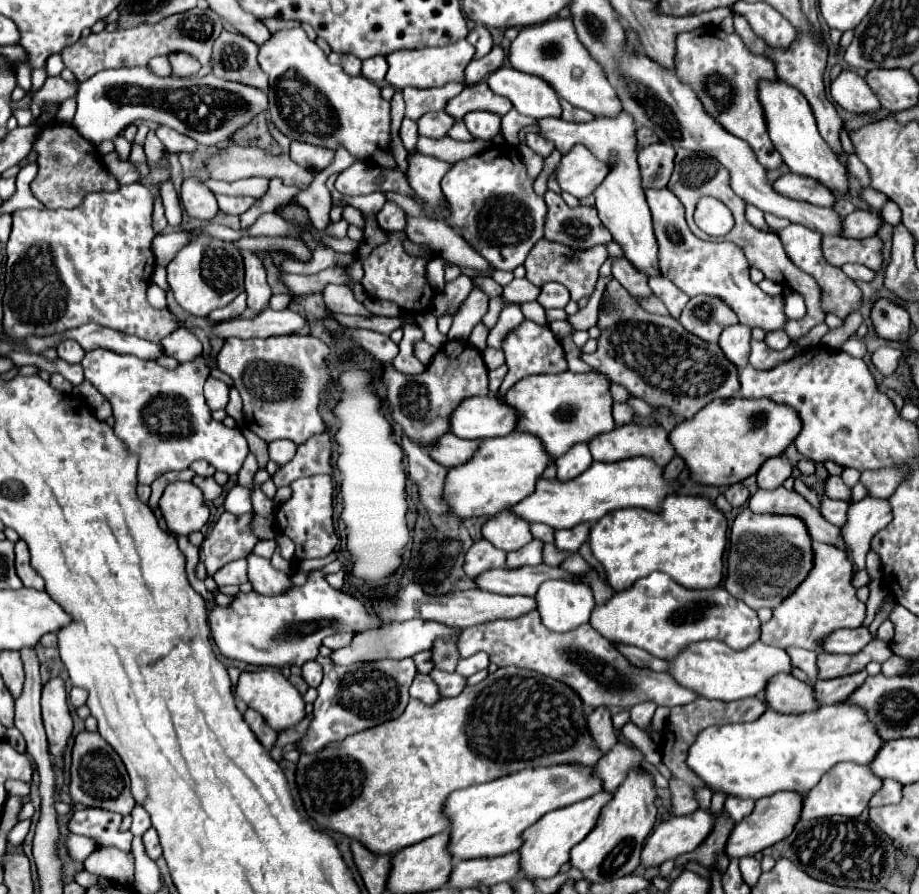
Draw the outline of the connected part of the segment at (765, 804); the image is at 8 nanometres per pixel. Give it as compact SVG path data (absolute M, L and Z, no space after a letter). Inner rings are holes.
M781 791L779 795L771 795L767 799L759 799L755 801L755 809L749 817L745 817L743 821L739 821L725 845L725 855L729 855L729 859L741 859L741 857L753 857L755 853L763 851L765 847L771 847L773 843L785 839L791 833L791 827L795 827L795 823L799 821L799 811L801 811L801 795L791 795L789 791Z

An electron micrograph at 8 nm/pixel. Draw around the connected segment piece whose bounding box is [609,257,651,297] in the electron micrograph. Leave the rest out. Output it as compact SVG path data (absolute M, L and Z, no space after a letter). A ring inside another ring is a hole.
M609 257L611 259L611 271L613 277L633 295L633 297L643 297L643 295L651 295L651 289L647 287L647 279L643 279L643 275L639 275L631 263L627 263L627 259L623 257Z

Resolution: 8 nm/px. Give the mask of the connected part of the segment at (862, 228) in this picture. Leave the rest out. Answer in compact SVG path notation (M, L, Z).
M855 209L851 215L843 219L843 237L851 239L865 239L877 235L881 229L881 215L865 209Z

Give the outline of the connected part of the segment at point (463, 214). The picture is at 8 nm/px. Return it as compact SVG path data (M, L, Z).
M495 145L463 161L457 161L441 179L443 195L451 205L451 225L459 229L461 237L475 247L495 269L515 269L523 265L529 249L543 237L543 219L547 213L543 197L533 193L533 179L527 177L519 151L513 145Z

